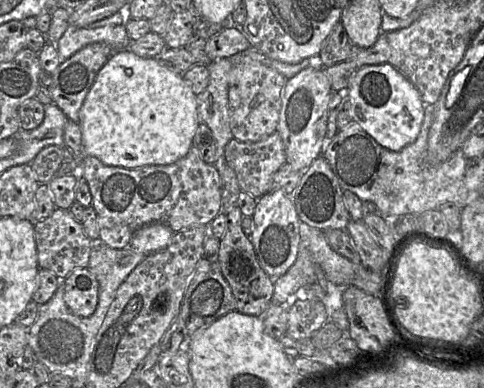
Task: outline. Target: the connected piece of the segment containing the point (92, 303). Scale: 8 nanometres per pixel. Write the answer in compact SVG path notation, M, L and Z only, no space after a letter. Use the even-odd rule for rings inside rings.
M78 268L64 280L64 301L79 317L91 316L97 308L99 284L89 268Z

